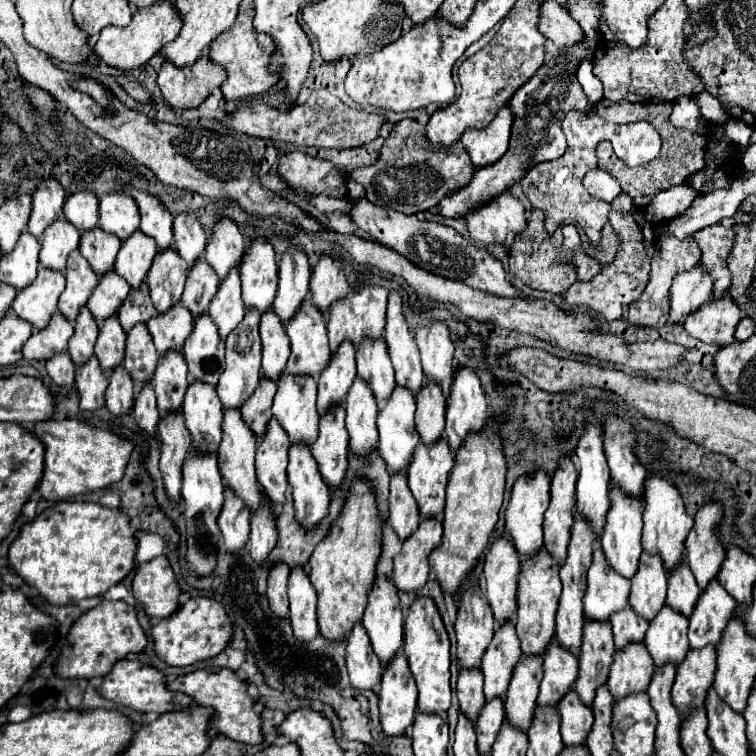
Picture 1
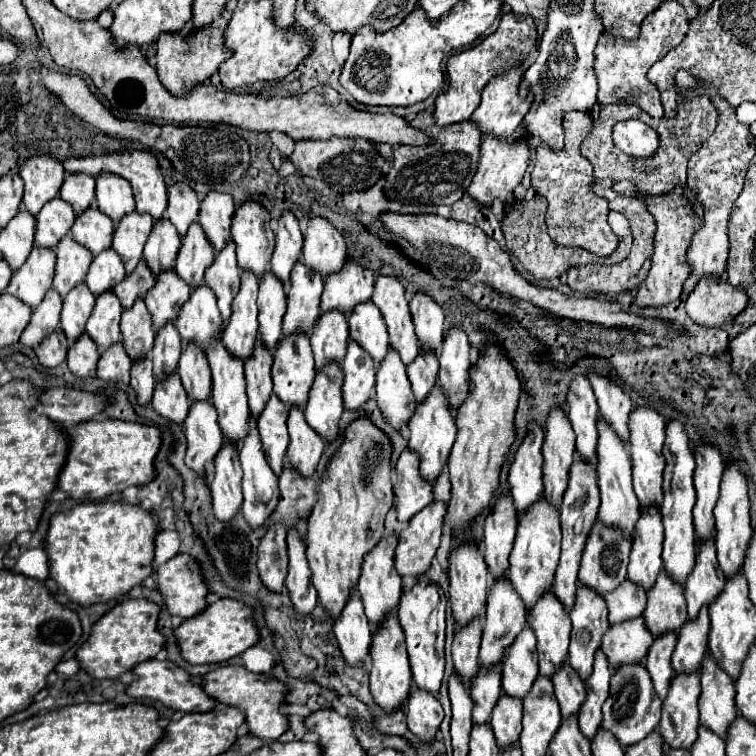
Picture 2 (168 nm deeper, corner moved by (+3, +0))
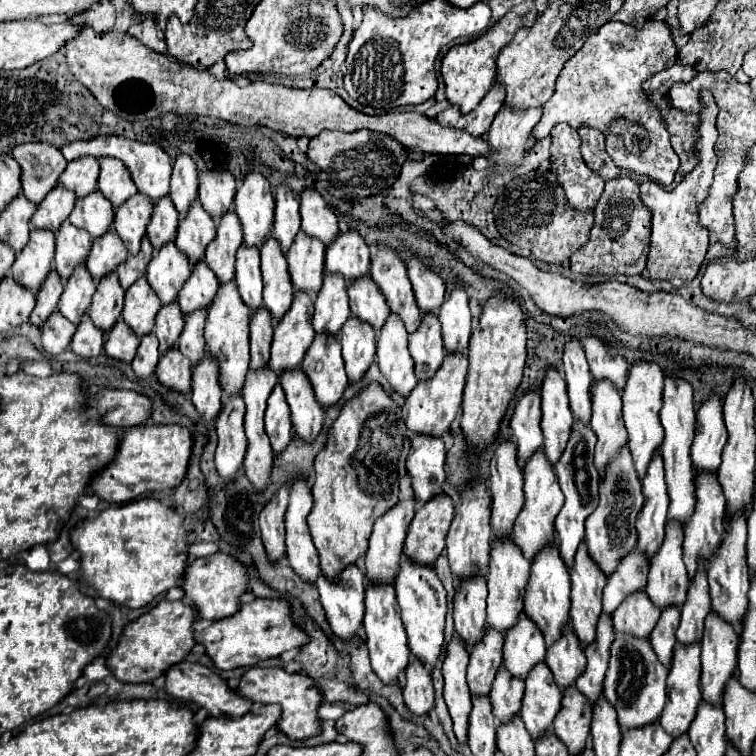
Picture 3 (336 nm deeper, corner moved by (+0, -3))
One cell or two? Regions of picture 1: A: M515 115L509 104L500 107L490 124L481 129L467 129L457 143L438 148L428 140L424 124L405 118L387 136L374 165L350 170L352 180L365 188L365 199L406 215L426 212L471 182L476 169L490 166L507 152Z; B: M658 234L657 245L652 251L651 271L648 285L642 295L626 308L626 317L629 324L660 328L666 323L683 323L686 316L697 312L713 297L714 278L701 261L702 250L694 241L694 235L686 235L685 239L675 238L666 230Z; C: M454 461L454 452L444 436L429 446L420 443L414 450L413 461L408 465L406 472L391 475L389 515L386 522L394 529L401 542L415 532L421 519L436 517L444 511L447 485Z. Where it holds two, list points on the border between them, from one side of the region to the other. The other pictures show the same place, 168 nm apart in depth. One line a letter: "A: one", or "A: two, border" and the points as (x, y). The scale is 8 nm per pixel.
A: two, border (460, 141), (469, 156), (470, 162), (476, 168)
B: two, border (699, 263), (694, 267), (680, 271), (672, 279), (669, 287), (668, 322)
C: two, border (406, 472), (406, 483), (417, 503), (421, 518)

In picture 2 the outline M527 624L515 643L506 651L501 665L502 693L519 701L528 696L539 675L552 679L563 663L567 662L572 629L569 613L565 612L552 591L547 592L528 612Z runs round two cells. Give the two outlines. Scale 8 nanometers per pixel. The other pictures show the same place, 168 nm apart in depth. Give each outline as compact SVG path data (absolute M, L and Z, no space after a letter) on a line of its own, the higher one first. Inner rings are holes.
M549 591L528 612L527 624L537 638L539 674L552 679L569 656L570 615Z
M525 626L503 657L502 693L522 701L539 675L537 638L533 630Z

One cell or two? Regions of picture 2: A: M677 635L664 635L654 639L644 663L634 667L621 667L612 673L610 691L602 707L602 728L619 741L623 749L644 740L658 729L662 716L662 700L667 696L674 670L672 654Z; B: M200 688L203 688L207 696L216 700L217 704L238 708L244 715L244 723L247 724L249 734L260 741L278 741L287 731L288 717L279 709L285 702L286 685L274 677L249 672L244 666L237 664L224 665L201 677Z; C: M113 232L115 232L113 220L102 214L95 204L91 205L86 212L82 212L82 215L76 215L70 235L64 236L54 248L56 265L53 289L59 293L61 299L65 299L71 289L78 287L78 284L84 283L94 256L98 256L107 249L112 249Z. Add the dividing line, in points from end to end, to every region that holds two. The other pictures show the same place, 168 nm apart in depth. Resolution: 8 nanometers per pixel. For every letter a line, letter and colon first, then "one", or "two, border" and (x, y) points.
A: two, border (644, 663), (644, 667), (650, 675), (654, 692), (661, 701)
B: one
C: two, border (71, 235), (77, 243), (80, 243), (93, 256)

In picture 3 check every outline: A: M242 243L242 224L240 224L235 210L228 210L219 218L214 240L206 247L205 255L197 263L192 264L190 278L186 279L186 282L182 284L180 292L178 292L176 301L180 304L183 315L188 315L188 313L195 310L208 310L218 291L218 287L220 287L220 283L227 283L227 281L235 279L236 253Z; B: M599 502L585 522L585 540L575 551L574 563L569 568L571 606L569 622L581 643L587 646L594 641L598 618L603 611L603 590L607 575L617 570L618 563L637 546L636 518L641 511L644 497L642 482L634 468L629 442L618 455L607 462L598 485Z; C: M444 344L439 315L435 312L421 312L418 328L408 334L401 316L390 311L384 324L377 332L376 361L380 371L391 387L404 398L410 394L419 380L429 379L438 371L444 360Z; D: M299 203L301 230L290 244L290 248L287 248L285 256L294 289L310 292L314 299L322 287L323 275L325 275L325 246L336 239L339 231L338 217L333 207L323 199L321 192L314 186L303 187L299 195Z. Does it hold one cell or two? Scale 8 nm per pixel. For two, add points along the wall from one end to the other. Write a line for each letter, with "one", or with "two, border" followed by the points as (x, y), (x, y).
A: two, border (203, 257), (207, 266), (220, 282)
B: two, border (585, 540), (588, 554), (606, 576)
C: two, border (409, 334), (408, 350), (413, 359), (414, 374), (419, 379)
D: two, border (301, 230), (318, 238), (325, 245)

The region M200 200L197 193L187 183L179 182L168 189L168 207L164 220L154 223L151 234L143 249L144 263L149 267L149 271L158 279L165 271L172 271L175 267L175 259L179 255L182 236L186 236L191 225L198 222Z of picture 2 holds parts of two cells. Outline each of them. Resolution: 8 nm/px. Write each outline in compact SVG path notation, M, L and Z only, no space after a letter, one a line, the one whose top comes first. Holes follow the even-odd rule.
M179 182L168 189L166 217L180 237L186 236L191 225L198 222L200 200L187 183Z
M167 217L159 220L159 223L154 223L143 249L143 260L155 279L165 271L174 269L181 243L182 237Z

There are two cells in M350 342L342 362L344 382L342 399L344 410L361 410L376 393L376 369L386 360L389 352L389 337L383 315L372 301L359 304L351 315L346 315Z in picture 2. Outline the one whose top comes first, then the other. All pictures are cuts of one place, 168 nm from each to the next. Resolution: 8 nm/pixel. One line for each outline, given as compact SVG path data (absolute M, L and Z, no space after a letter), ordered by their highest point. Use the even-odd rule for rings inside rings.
M372 301L359 304L351 315L346 315L350 341L363 348L378 368L389 352L389 337L383 315Z
M352 341L342 362L344 410L361 410L376 393L376 369L372 358Z

